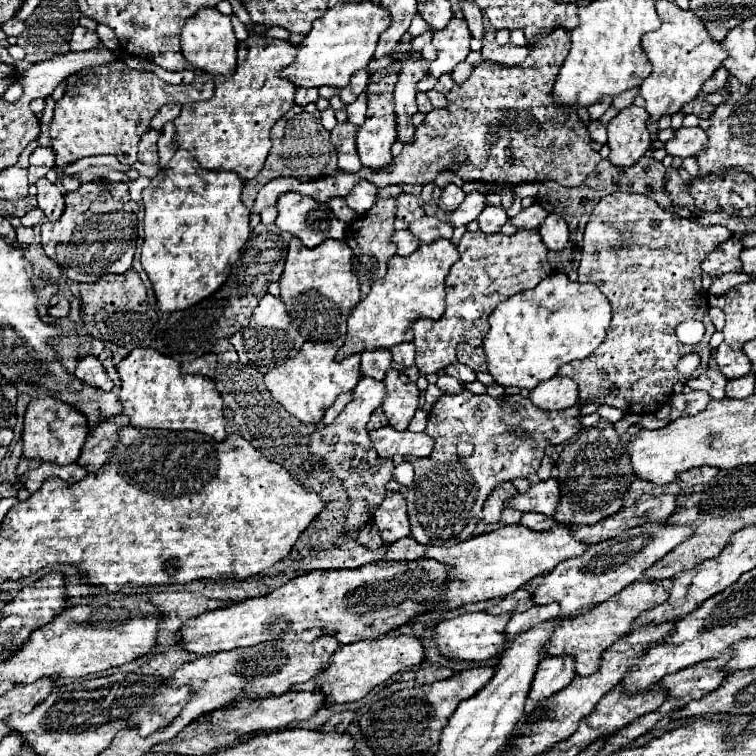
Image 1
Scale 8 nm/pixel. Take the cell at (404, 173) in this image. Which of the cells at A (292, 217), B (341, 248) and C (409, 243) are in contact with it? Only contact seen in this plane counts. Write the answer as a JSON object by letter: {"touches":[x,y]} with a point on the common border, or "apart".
{"A":{"touches":[302,194]},"B":"apart","C":"apart"}

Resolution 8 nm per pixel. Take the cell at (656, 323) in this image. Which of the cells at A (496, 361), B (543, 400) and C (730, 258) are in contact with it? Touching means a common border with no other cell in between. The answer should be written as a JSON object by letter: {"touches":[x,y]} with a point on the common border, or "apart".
{"A":{"touches":[606,331]},"B":{"touches":[574,382]},"C":{"touches":[712,251]}}

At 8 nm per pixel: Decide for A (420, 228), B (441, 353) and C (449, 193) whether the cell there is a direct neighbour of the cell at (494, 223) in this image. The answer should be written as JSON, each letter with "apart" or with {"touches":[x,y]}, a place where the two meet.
{"A":"apart","B":{"touches":[489,233]},"C":"apart"}

